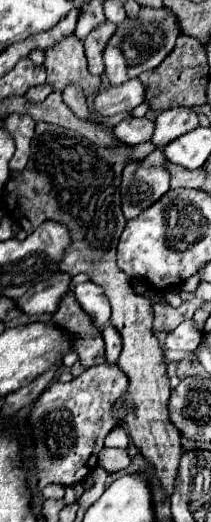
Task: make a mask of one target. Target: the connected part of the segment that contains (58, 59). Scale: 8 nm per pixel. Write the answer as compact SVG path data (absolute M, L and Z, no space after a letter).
M68 35L54 47L50 47L44 59L44 67L48 73L48 83L54 85L56 91L62 91L68 83L76 83L84 89L86 95L96 95L100 89L100 77L88 73L84 45L76 35Z

